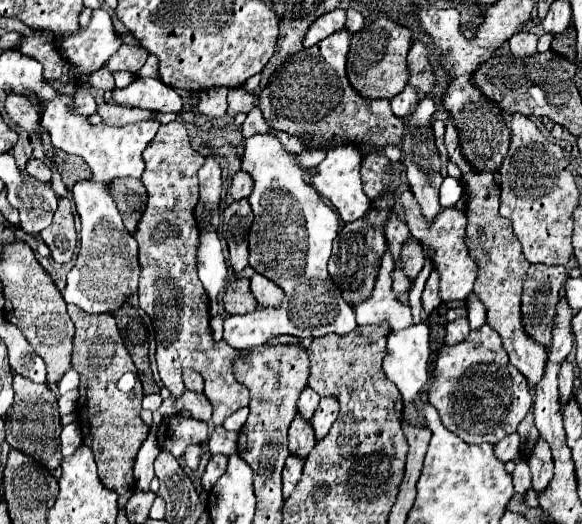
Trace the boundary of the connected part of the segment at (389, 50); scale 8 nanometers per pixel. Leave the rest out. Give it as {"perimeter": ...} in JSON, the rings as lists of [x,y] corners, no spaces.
{"perimeter":[[[379,18],[351,36],[351,50],[347,54],[347,76],[351,84],[365,94],[365,98],[393,98],[409,82],[407,52],[411,48],[411,30],[395,24],[389,18]]]}

